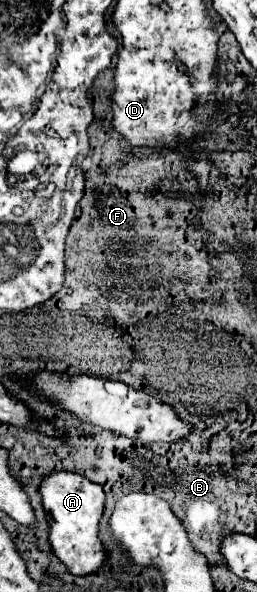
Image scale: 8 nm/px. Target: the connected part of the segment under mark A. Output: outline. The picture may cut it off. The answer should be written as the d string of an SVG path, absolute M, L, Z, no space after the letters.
M54 472L50 474L42 486L42 504L50 520L50 544L54 554L66 564L70 574L86 576L96 574L98 568L106 562L108 548L102 544L98 534L98 524L104 512L104 490L96 482L72 472Z

